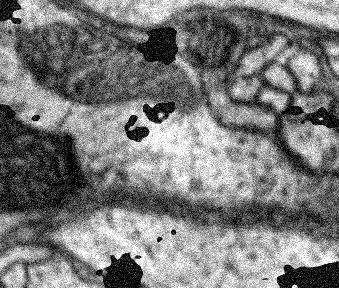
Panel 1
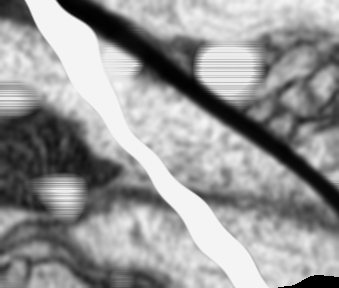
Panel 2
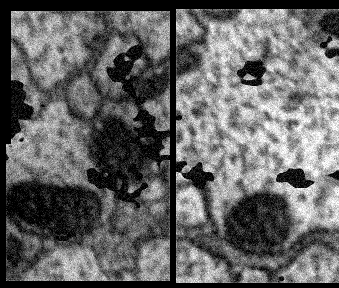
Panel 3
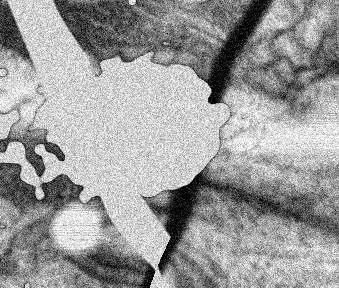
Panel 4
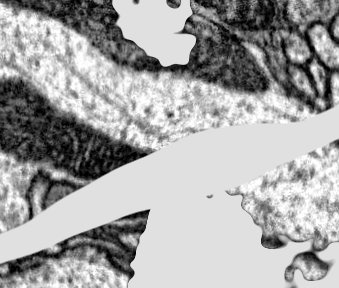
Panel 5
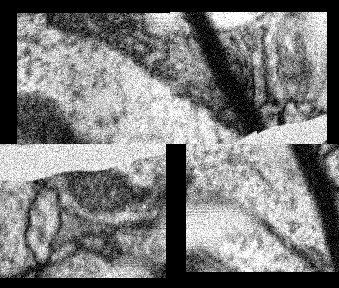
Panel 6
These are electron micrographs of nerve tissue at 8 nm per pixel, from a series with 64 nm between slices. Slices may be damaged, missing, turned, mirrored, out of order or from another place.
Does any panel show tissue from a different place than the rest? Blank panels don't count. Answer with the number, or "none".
3

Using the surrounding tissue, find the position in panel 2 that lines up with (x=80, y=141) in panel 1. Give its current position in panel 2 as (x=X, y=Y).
(x=95, y=128)

